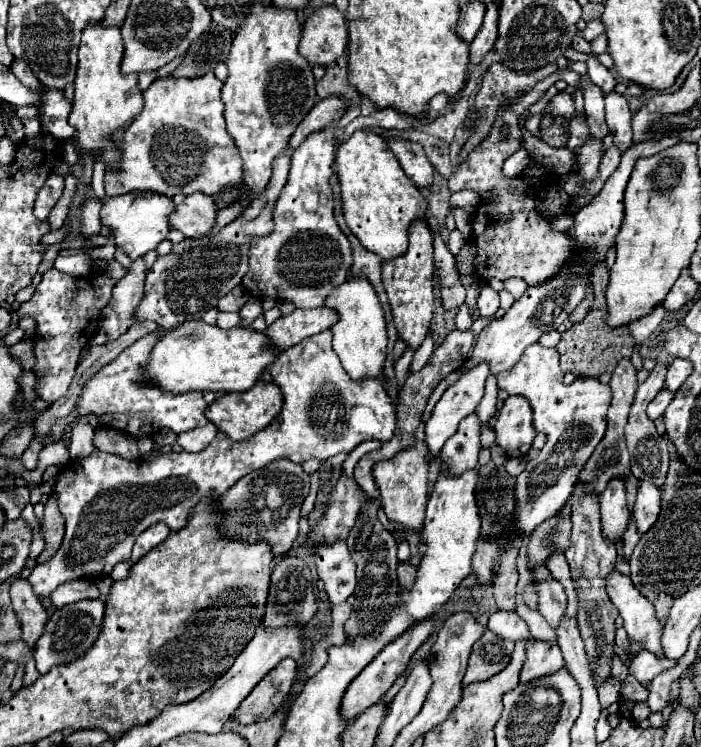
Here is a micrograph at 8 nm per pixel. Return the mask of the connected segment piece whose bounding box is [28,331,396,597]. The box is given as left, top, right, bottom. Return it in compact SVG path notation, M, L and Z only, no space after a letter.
M322 331L318 335L312 335L298 345L288 347L282 351L280 357L268 367L276 385L280 385L284 395L284 409L280 411L280 417L268 425L268 429L262 429L256 433L256 437L248 441L232 441L230 437L214 439L206 449L198 453L166 453L156 459L136 459L128 461L120 455L104 453L100 449L94 449L86 459L74 459L66 463L56 479L54 491L58 495L58 507L60 513L66 519L66 533L60 549L56 551L56 557L52 557L46 563L40 563L32 569L28 581L34 587L36 597L50 597L52 591L68 581L76 579L90 579L98 581L102 577L108 577L116 563L128 561L130 551L134 545L134 539L146 531L154 523L166 523L174 533L180 531L188 519L192 509L202 499L216 499L222 497L228 487L232 487L240 477L262 469L264 465L272 463L274 459L288 457L294 463L304 463L308 459L328 459L338 453L350 453L364 441L380 441L386 443L394 437L396 431L396 411L394 403L388 397L386 389L380 381L364 381L364 385L354 385L354 381L348 377L348 373L342 369L334 349L332 349L332 333Z

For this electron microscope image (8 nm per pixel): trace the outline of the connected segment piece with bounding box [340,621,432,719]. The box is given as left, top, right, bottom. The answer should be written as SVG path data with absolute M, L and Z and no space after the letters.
M424 621L424 623L418 623L414 625L410 631L406 631L404 635L400 635L398 639L394 639L390 645L386 645L368 665L366 669L348 685L344 697L342 697L342 703L340 703L340 715L344 719L352 719L352 717L358 717L360 713L364 713L370 705L376 705L380 701L380 697L390 689L390 685L396 681L396 677L400 673L406 671L406 665L412 657L412 653L426 641L426 637L430 635L432 631L432 623L430 621Z

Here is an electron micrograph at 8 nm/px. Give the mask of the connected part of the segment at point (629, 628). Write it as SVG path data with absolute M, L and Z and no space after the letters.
M614 573L608 579L608 595L624 619L624 629L630 643L642 645L642 649L654 653L658 659L666 659L662 649L662 623L656 617L654 605L640 595L630 577Z

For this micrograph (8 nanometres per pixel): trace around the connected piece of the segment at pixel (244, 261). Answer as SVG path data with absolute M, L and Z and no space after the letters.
M282 153L280 157L276 157L272 181L268 183L264 197L260 197L260 201L254 201L248 209L244 209L244 213L236 221L226 225L216 235L200 235L190 239L186 237L182 243L174 245L166 257L156 259L156 263L146 275L146 295L140 303L140 309L136 309L136 321L150 319L156 321L162 329L172 331L184 321L200 319L206 313L206 309L218 305L220 297L224 297L236 285L240 285L248 269L250 239L254 235L264 235L272 231L272 207L286 183L290 155L292 153Z

